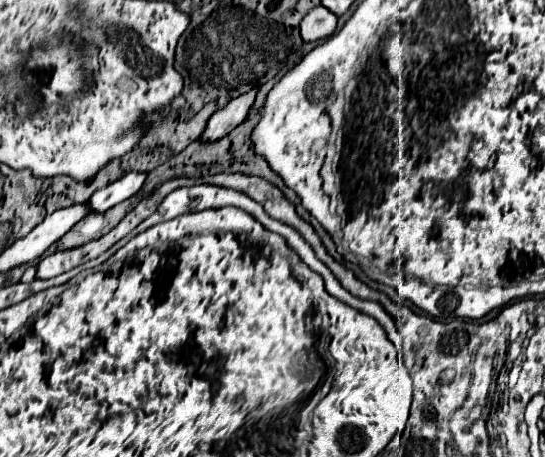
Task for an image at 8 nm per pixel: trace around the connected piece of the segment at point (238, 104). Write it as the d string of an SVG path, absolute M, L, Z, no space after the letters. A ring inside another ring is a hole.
M251 90L249 94L243 94L239 98L235 98L233 102L229 102L227 106L223 106L221 110L217 110L209 122L207 122L207 128L203 130L201 134L201 142L215 142L217 138L223 138L227 136L231 130L235 130L249 114L249 108L255 100L255 92L257 90Z

